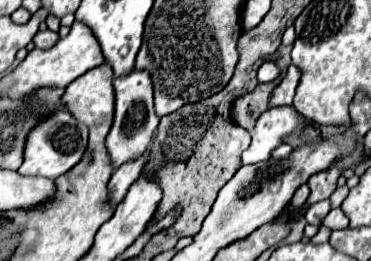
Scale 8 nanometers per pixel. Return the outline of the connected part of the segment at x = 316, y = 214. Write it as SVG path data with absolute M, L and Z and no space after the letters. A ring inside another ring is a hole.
M317 202L317 204L313 204L313 206L305 212L305 220L307 220L309 224L313 224L313 226L321 226L321 222L323 222L323 218L327 216L329 210L331 210L329 202Z

